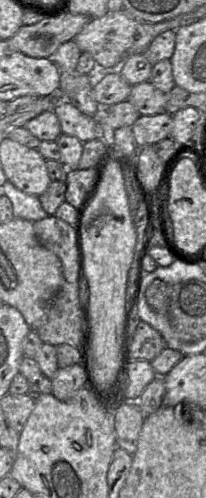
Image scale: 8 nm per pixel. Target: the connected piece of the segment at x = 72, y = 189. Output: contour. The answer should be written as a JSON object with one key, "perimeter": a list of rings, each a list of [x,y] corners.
{"perimeter":[[[99,167],[68,169],[66,176],[65,201],[80,209],[90,195],[99,176]]]}

